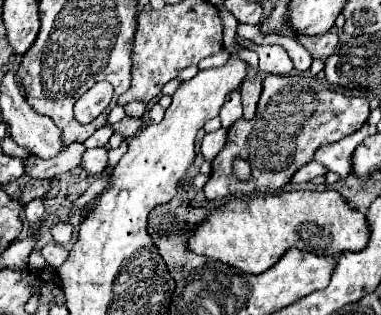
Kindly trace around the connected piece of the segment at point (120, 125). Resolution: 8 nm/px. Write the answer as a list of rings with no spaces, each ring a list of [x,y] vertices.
[[[123,117],[121,121],[117,121],[113,125],[113,131],[115,133],[121,133],[121,135],[125,135],[129,139],[129,137],[133,137],[139,131],[141,125],[143,125],[143,119],[141,117]]]

